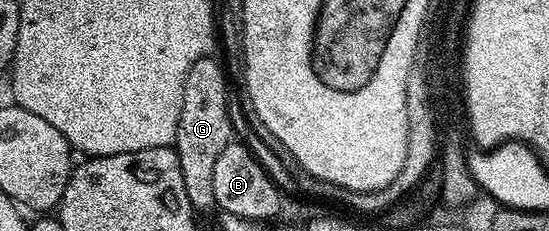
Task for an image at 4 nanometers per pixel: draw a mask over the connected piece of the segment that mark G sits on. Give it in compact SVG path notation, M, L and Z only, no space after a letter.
M199 58L190 68L190 72L186 72L186 84L182 92L182 116L178 116L178 132L174 143L178 164L182 164L186 196L190 196L190 204L200 212L216 206L214 164L218 161L222 148L226 148L226 144L234 138L230 116L227 114L230 89L224 79L226 70L214 58Z

